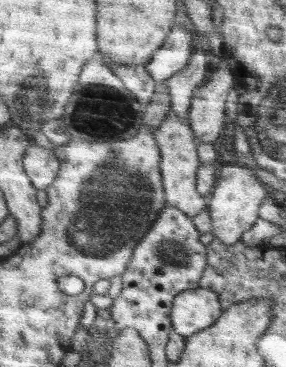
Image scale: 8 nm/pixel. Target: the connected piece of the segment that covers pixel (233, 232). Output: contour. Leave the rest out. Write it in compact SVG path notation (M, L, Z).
M241 164L223 165L219 182L212 194L212 205L209 207L214 220L212 234L227 246L235 246L260 221L261 207L268 196L268 186L256 177L255 171Z

